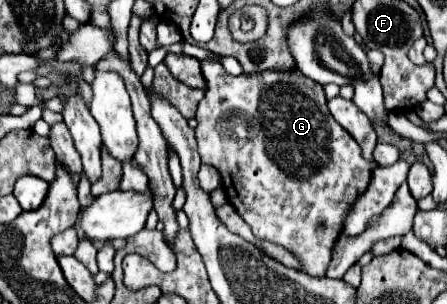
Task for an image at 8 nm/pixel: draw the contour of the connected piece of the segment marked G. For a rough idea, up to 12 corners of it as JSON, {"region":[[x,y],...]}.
{"region":[[201,62],[201,162],[325,276],[377,164],[321,84]]}

